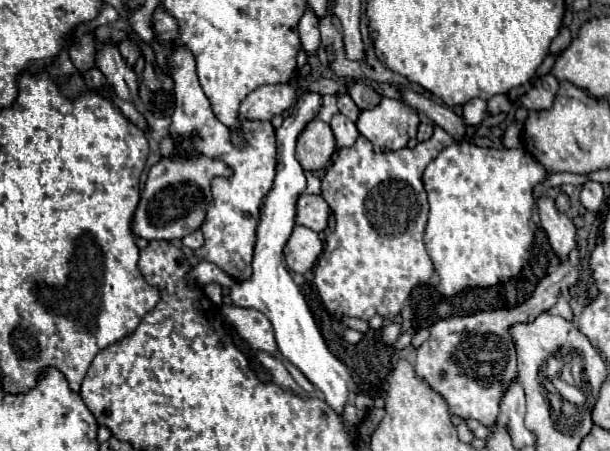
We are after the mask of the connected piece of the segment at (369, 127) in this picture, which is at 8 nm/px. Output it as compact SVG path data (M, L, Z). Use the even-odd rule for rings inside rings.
M383 97L373 109L365 109L359 115L357 129L367 137L375 151L403 149L409 139L415 137L419 117L413 109L407 109L399 99Z

